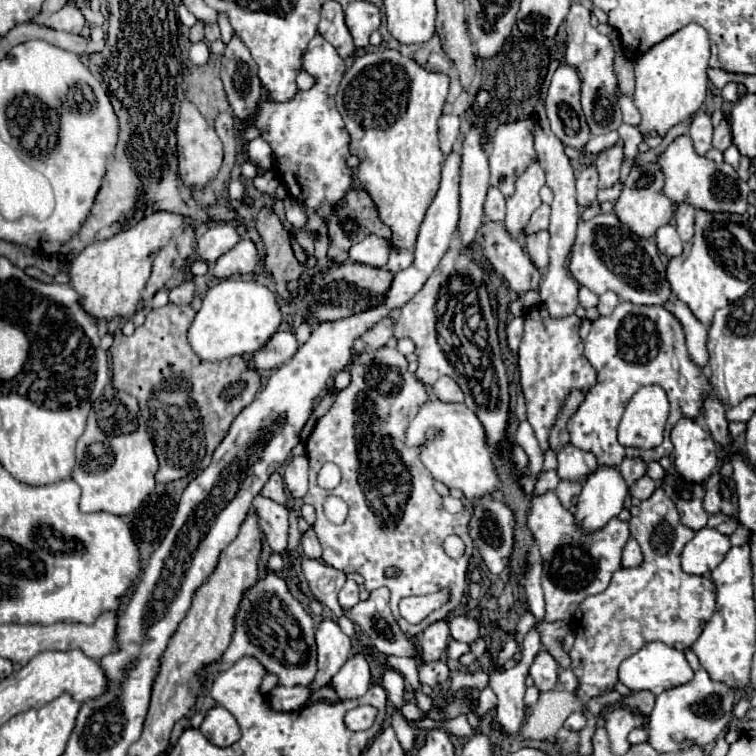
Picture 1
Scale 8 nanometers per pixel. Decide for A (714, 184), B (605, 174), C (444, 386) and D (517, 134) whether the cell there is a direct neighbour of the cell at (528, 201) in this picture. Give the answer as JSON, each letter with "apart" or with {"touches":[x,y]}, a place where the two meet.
{"A":"apart","B":"apart","C":"apart","D":{"touches":[519,176]}}

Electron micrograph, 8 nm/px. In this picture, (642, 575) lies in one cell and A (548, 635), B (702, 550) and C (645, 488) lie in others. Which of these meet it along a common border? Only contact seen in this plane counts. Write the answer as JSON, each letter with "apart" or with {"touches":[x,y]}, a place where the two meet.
{"A":{"touches":[569,658]},"B":{"touches":[680,565]},"C":{"touches":[649,496]}}

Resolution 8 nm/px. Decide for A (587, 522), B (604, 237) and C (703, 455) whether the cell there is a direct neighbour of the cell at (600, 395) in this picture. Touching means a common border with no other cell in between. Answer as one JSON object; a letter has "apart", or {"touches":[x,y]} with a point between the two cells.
{"A":{"touches":[607,465]},"B":{"touches":[640,304]},"C":{"touches":[672,429]}}

